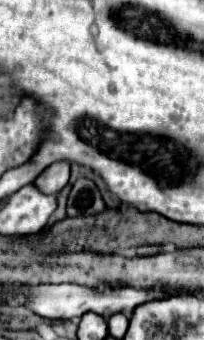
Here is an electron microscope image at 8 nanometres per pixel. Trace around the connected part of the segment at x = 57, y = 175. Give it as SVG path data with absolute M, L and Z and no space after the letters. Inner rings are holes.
M60 160L60 162L54 162L52 166L48 166L34 180L34 184L46 194L54 194L54 192L60 192L68 184L68 178L70 178L70 164L66 160Z

